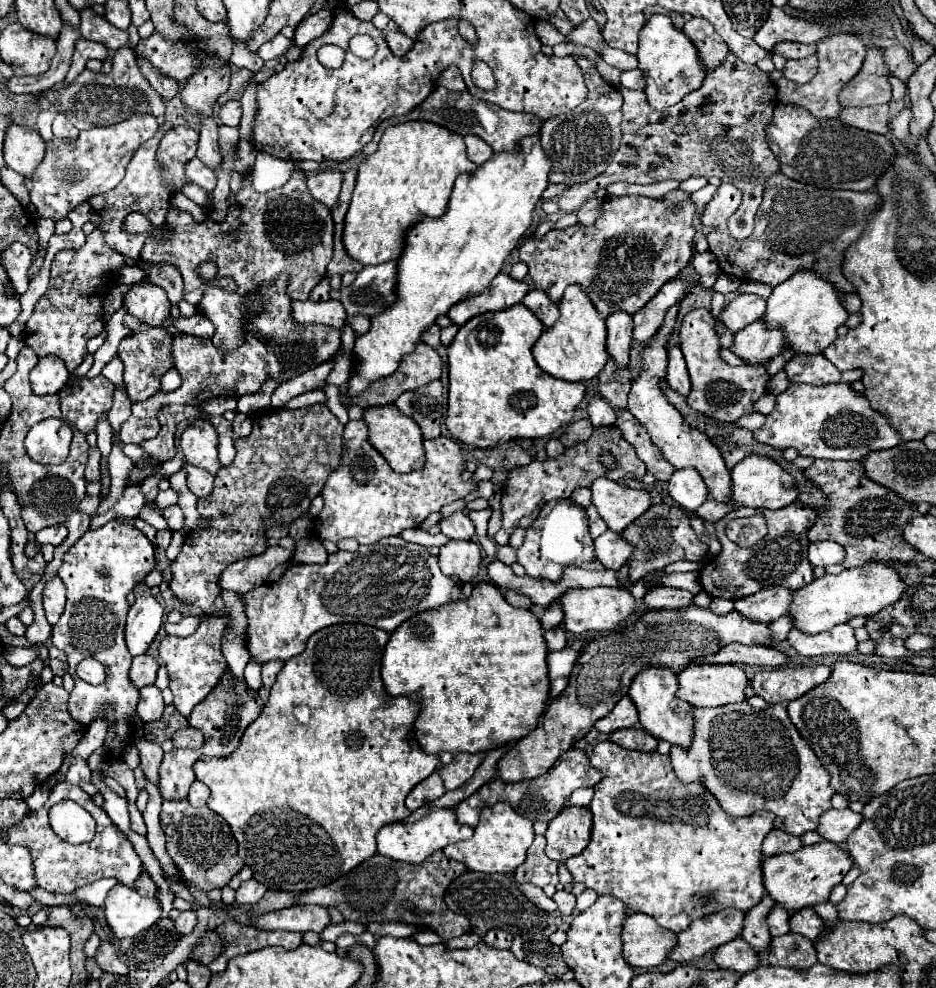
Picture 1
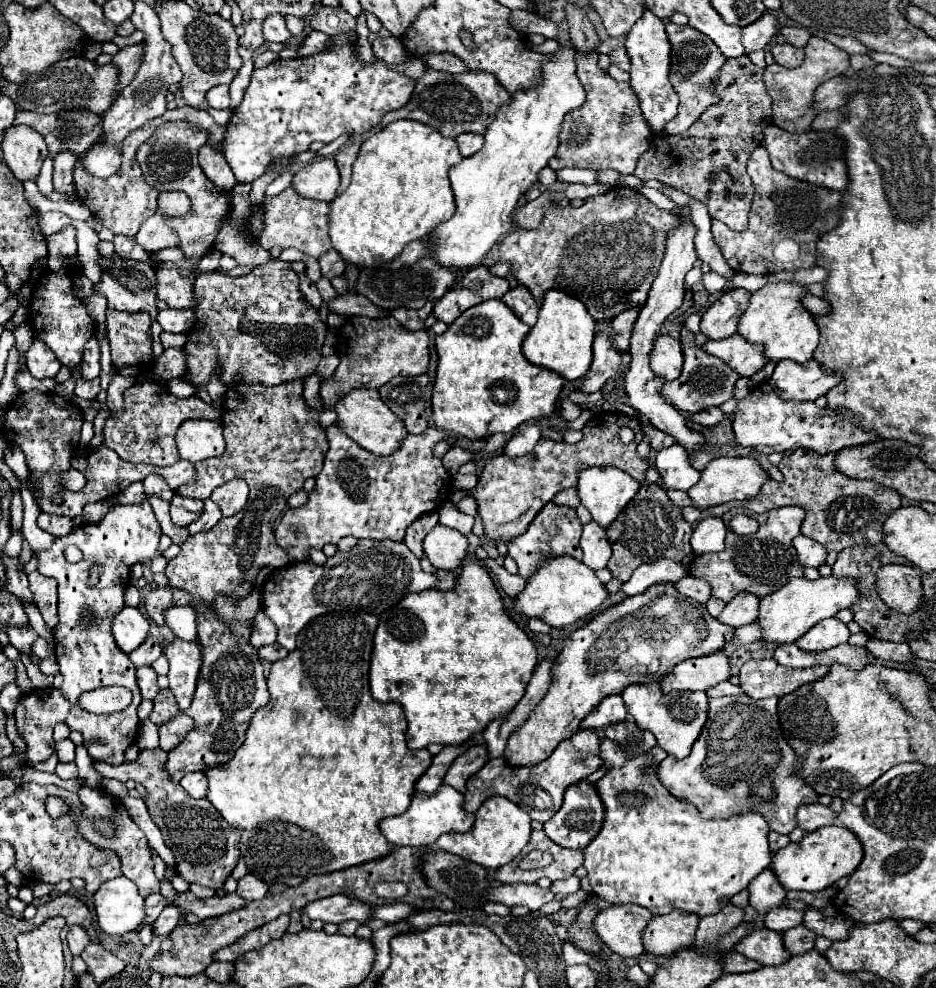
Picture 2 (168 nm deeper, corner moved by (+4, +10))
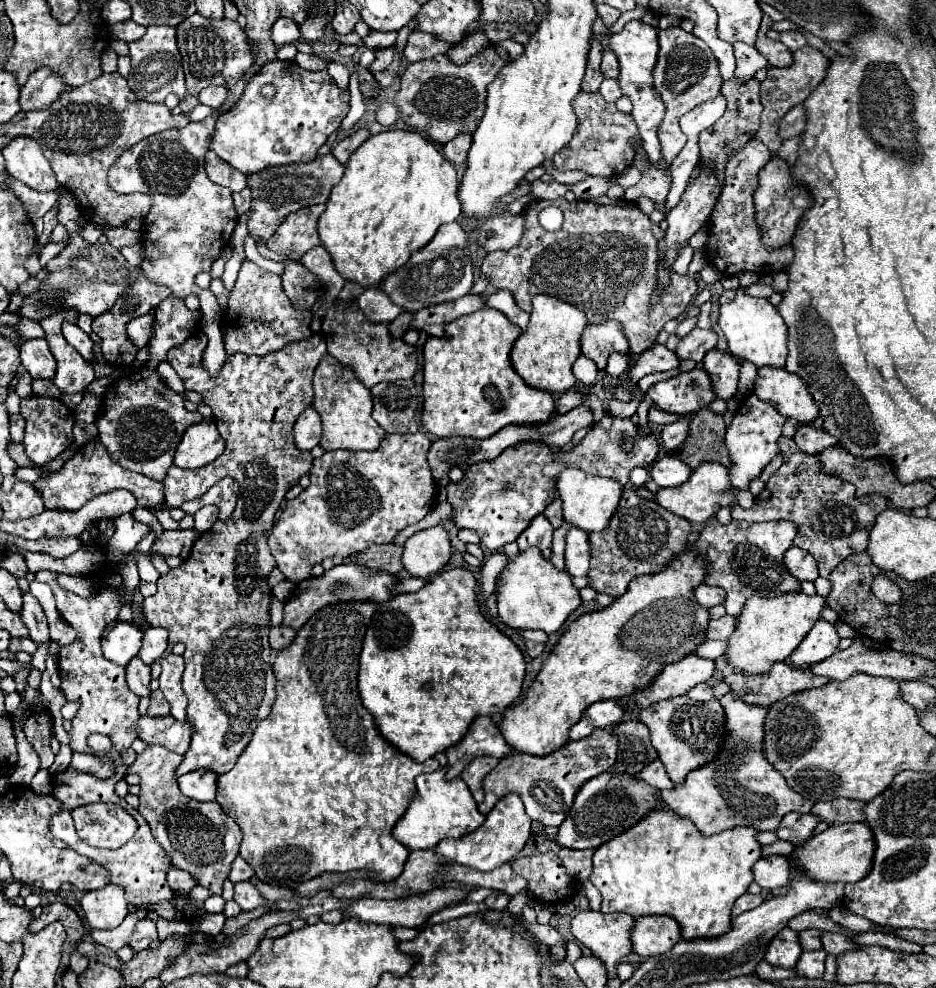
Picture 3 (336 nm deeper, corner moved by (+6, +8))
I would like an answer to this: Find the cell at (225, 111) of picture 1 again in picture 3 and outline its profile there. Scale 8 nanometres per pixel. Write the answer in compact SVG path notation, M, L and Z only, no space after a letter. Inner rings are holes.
M209 86L209 88L203 88L203 92L199 92L197 100L211 108L219 108L223 104L225 96L227 96L227 90L223 86Z

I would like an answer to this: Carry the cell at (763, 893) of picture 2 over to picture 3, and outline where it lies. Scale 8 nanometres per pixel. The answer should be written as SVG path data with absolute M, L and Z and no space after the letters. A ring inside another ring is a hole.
M777 854L761 858L753 866L753 874L755 874L755 882L763 890L787 886L791 880L791 860L789 856L777 856Z

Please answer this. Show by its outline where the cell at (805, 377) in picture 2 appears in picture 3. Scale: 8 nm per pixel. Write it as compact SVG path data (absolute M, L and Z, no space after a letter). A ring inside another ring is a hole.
M759 368L753 392L759 400L775 404L781 416L795 418L799 424L811 424L819 414L805 382L783 368Z

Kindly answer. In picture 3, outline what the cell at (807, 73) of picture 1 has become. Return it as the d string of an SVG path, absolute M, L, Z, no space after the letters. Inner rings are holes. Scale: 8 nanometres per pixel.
M763 36L755 42L755 48L759 54L763 54L769 60L771 66L779 68L779 66L789 66L793 62L793 54L779 40L775 42L775 40L769 40L767 36Z

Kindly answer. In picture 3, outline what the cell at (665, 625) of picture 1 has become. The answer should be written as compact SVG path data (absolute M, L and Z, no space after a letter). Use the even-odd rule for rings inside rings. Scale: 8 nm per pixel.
M687 548L663 572L637 576L627 592L607 608L583 614L571 622L543 662L525 698L505 710L499 730L507 744L517 752L547 756L567 744L571 726L591 702L633 694L651 684L667 664L693 654L701 644L701 632L709 624L707 608L699 606L693 596L693 590L705 582L705 576L707 564Z

